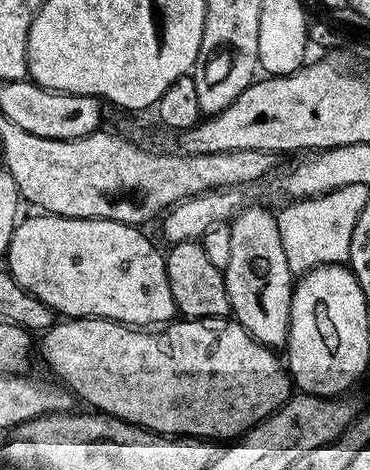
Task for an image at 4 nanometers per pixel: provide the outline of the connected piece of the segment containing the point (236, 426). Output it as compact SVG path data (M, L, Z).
M230 316L200 318L199 320L178 318L157 330L143 330L138 326L118 324L114 320L66 318L61 322L55 322L53 326L41 333L40 340L42 340L42 356L46 359L47 366L59 376L55 377L75 397L81 398L83 396L94 407L91 409L108 416L115 416L118 420L127 420L129 424L136 424L140 428L165 434L171 438L218 438L214 436L234 435L236 435L234 437L237 437L253 428L261 420L266 419L267 416L271 416L292 395L292 377L287 365L280 359L279 353L275 349L267 348L256 338L252 338L252 334L248 334L248 330L244 330L244 326Z

